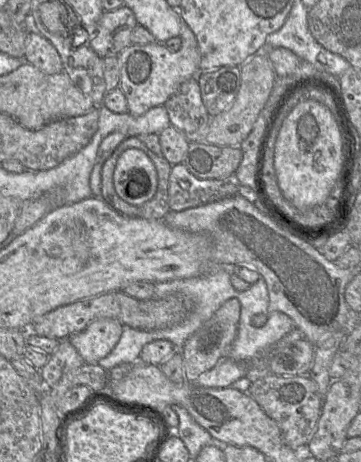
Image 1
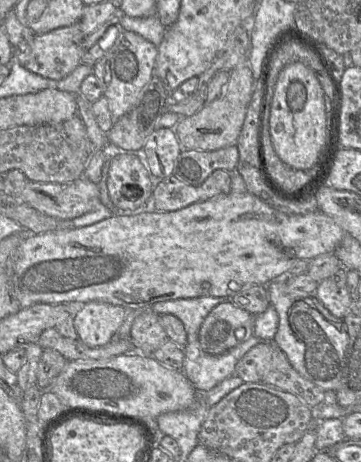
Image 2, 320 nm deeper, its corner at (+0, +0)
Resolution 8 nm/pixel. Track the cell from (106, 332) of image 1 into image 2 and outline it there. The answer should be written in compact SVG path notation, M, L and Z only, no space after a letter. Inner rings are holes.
M92 301L74 309L74 327L86 346L97 348L116 338L126 315L124 307Z

